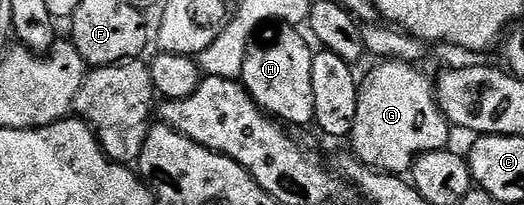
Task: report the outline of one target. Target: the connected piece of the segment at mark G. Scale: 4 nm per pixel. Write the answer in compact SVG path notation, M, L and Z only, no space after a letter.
M381 60L358 81L358 111L350 134L351 152L381 173L404 175L417 157L449 148L450 122L436 102L433 78L415 64Z

